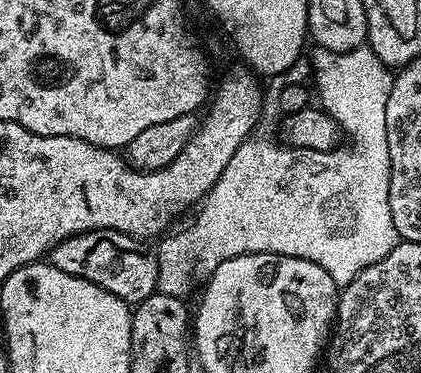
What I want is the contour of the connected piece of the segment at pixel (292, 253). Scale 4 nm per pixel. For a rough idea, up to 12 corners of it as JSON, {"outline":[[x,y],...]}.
{"outline":[[314,46],[349,147],[239,145],[197,220],[156,244],[157,291],[255,253],[342,288],[399,236],[394,72]]}

